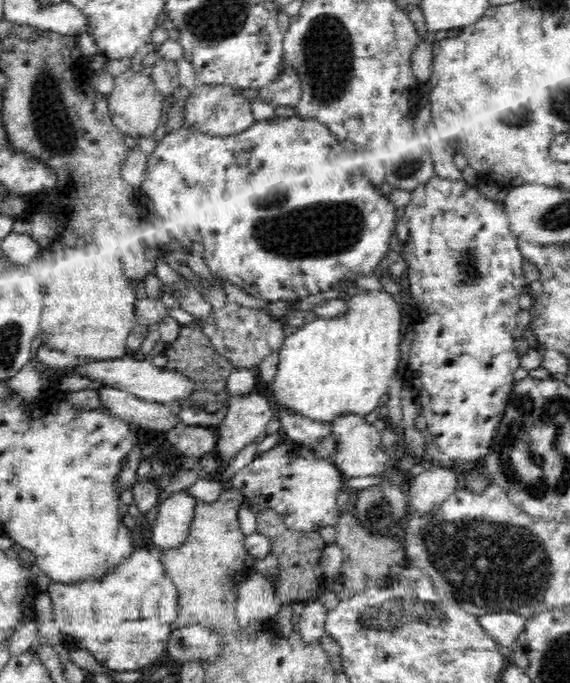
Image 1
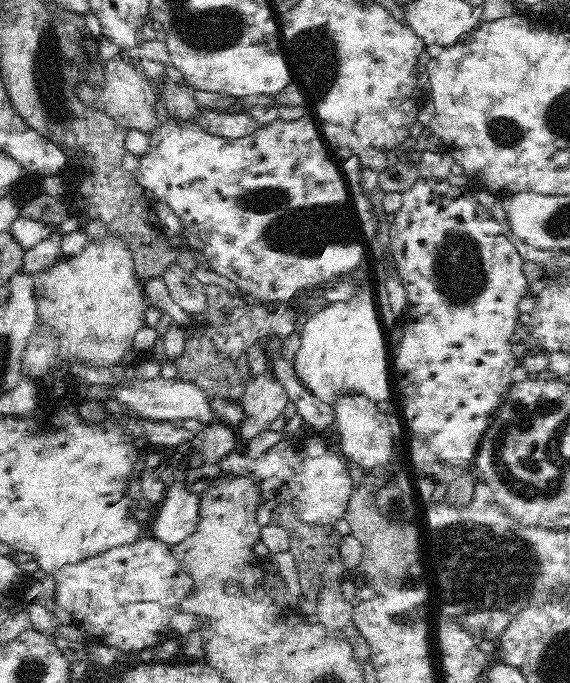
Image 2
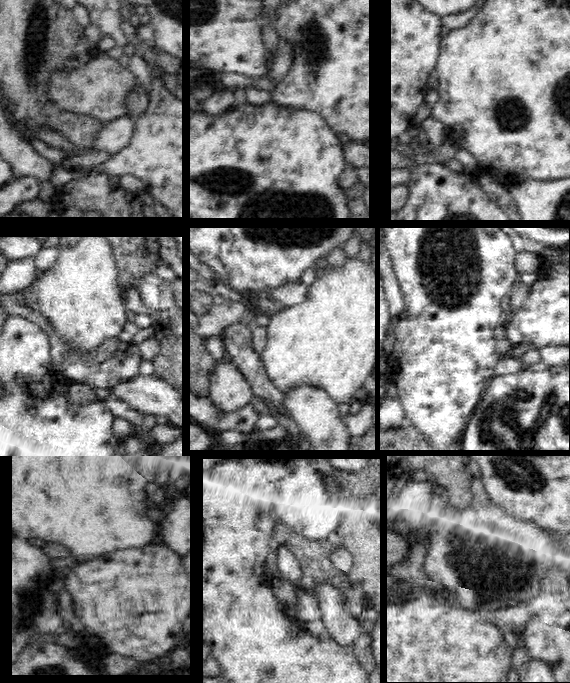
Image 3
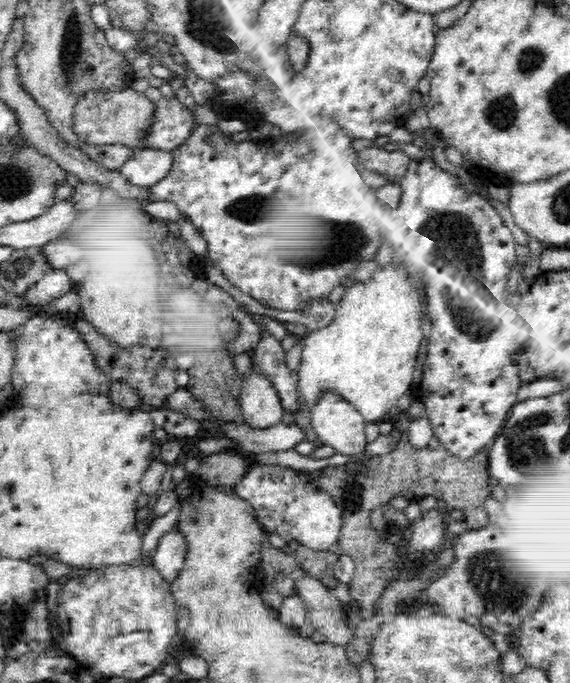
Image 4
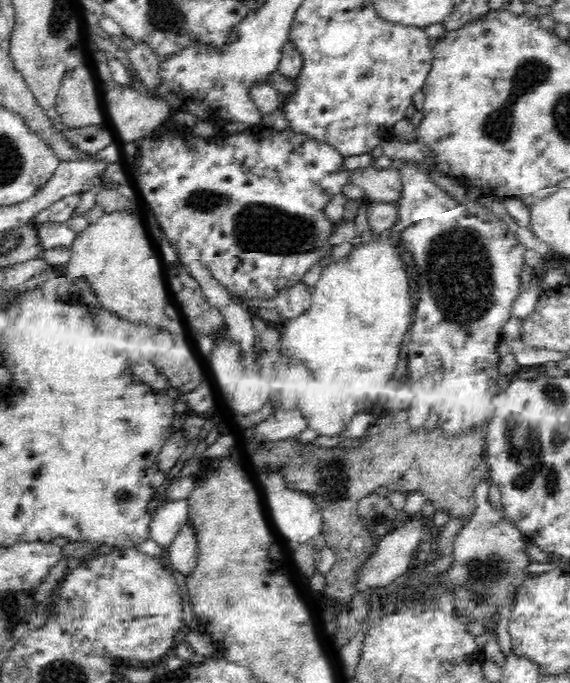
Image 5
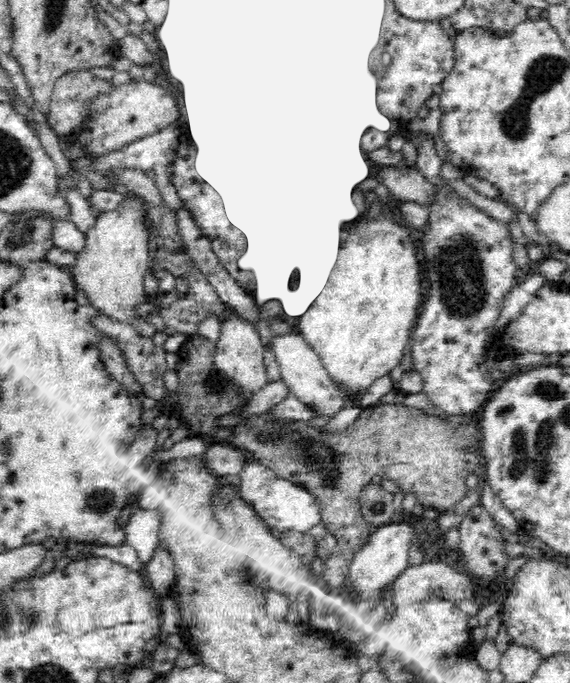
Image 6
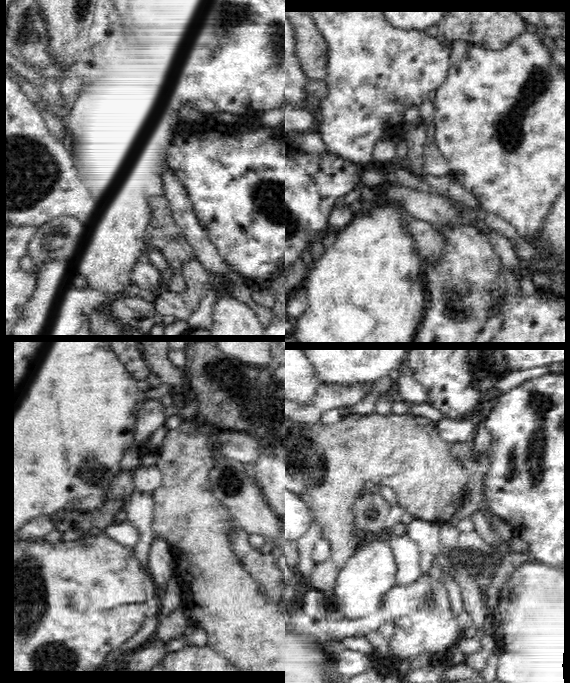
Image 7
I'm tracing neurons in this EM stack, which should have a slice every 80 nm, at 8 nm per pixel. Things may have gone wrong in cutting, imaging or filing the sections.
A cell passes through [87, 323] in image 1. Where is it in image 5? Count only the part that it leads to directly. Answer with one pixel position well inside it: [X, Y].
[127, 270]

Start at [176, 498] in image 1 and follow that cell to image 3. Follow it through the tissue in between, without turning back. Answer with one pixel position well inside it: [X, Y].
[182, 529]

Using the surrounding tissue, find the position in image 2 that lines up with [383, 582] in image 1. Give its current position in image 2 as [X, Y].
[408, 582]

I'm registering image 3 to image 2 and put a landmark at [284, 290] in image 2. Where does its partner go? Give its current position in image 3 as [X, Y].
[258, 280]

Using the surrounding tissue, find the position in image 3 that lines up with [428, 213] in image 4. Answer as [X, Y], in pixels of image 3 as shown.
[439, 213]

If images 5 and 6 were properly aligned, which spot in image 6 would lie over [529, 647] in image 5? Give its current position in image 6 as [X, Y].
[525, 638]

